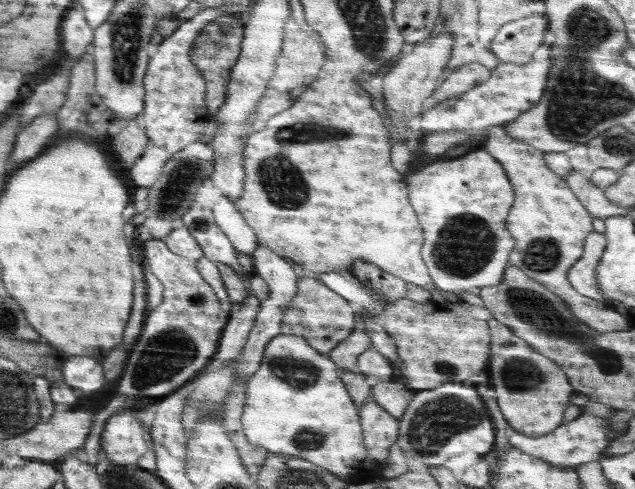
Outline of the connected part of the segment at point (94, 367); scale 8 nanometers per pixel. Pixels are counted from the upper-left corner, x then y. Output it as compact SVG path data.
M70 357L64 363L62 373L66 385L84 397L97 393L104 386L104 371L92 357Z

